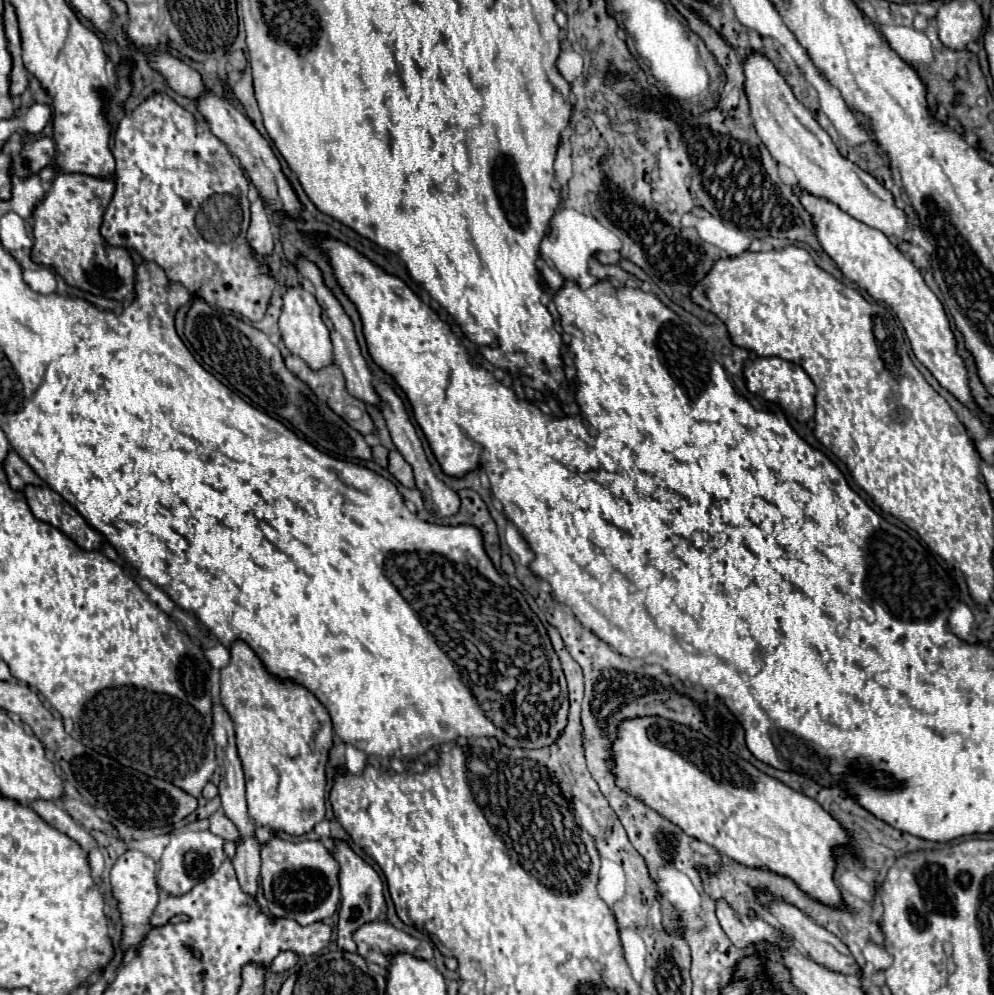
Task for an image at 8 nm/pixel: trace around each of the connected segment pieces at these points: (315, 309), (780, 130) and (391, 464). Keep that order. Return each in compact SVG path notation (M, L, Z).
M292 286L292 288L286 290L284 306L282 306L282 314L280 314L282 340L284 340L286 348L292 354L300 356L312 370L320 370L320 368L334 362L330 332L328 332L326 324L322 322L320 314L322 314L322 308L318 306L316 298L308 290L304 290L302 286Z
M752 54L744 62L744 74L744 86L754 126L772 158L778 164L792 168L798 184L802 184L806 192L814 192L814 196L826 196L826 200L838 204L838 208L842 208L846 214L872 228L882 230L888 238L896 236L898 240L910 242L914 228L908 224L904 210L896 206L892 192L872 174L860 170L856 164L838 154L830 136L820 128L812 112L796 100L792 88L778 74L774 64L762 54Z
M390 452L390 456L388 456L388 472L390 472L402 486L408 486L408 488L414 486L412 466L400 456L400 452Z

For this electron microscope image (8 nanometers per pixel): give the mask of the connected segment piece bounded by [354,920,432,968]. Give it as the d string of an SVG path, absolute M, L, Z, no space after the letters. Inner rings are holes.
M374 920L374 924L362 924L354 932L354 942L358 954L366 962L374 962L382 968L388 968L388 958L392 952L408 952L422 960L432 960L432 946L426 940L418 940L388 922Z

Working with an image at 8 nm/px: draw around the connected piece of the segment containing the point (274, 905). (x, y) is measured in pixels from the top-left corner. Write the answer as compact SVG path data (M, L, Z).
M270 836L268 842L260 844L262 856L262 892L268 900L268 908L278 918L290 918L302 926L322 922L334 916L340 902L338 886L338 862L330 852L312 840L290 842L278 836Z

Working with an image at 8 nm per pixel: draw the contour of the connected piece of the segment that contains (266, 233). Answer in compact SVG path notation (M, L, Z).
M256 198L250 208L252 208L252 220L248 228L248 242L256 254L268 256L272 254L274 248L274 228L260 198Z

